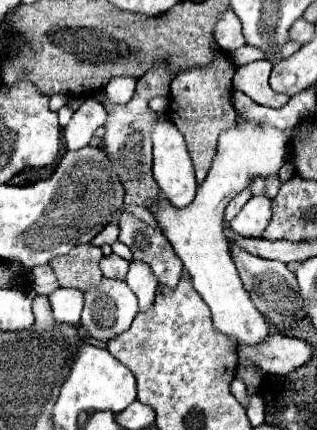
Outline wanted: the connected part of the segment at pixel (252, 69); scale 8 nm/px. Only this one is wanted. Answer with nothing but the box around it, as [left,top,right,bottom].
[233,61,289,107]

